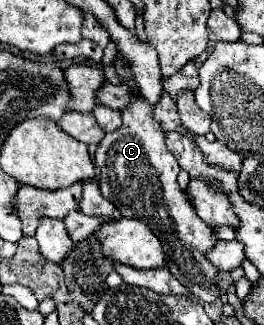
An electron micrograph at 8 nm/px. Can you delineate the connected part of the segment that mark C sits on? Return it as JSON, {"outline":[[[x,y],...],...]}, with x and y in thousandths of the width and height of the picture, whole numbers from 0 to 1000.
{"outline":[[[439,163],[432,175],[432,206],[462,255],[492,268],[492,286],[508,298],[455,342],[470,378],[455,403],[409,409],[364,465],[364,508],[379,520],[379,594],[447,643],[462,668],[538,674],[583,711],[583,723],[614,748],[636,834],[689,877],[705,877],[720,908],[773,932],[818,932],[818,920],[833,914],[833,877],[818,871],[826,822],[811,822],[780,785],[811,760],[826,729],[795,692],[735,662],[720,625],[705,625],[705,600],[667,557],[682,508],[629,452],[629,409],[614,403],[614,385],[576,360],[576,323],[538,298],[508,231],[485,212],[485,194],[455,163]]]}

